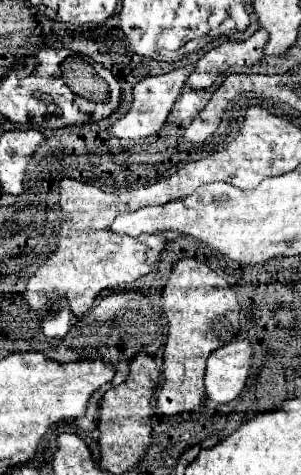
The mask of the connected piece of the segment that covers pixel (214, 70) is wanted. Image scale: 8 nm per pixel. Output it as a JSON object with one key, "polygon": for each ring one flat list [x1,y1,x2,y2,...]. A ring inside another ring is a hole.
{"polygon":[[258,29,250,39,246,41,228,41,220,47,208,51,198,63,194,73,188,77,188,85,194,89,210,89,216,79,230,71,232,67,250,67,258,65,264,59,264,45,268,41,268,31]]}

